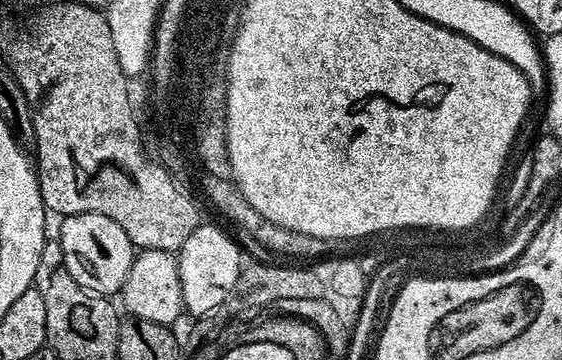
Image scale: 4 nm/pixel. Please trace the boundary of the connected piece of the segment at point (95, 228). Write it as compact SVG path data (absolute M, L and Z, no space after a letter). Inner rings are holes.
M66 214L60 219L60 222L59 241L63 248L63 264L67 268L67 272L71 272L71 276L75 276L75 280L84 290L90 290L91 293L102 296L116 295L127 280L127 272L131 272L131 264L135 257L135 247L127 236L127 232L123 232L123 228L119 228L119 224L115 224L115 220L111 220L111 216L102 214Z

